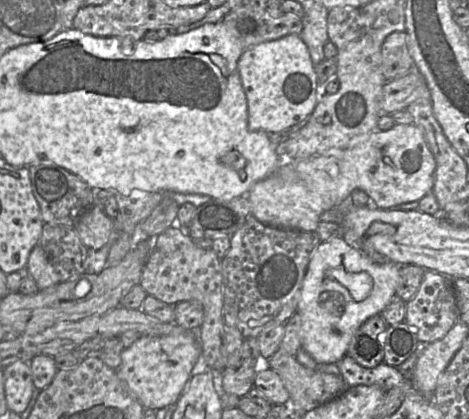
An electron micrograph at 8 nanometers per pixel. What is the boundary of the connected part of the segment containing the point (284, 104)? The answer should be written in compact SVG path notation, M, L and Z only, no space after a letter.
M287 35L244 50L238 72L248 103L248 127L268 134L283 132L307 120L317 103L317 76L300 36Z

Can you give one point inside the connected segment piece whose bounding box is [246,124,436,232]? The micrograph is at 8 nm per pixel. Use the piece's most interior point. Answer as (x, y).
(394, 167)

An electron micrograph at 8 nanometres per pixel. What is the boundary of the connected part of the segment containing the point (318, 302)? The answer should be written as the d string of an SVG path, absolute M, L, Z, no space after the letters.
M342 238L321 242L313 253L308 265L300 292L297 313L302 320L301 347L317 363L339 362L345 355L358 328L370 317L383 312L396 296L400 280L401 266L394 262L377 264L370 261L362 252L349 246Z

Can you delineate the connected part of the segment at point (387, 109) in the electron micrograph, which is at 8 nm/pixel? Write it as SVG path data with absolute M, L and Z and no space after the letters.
M415 68L405 75L386 82L383 87L381 113L392 115L406 110L417 100L430 100L431 94L422 74Z

